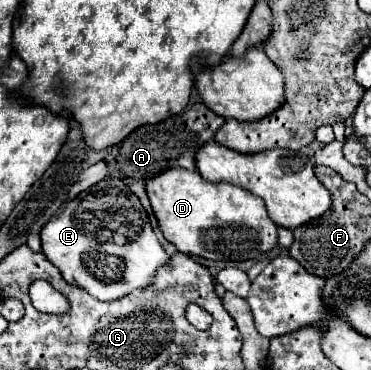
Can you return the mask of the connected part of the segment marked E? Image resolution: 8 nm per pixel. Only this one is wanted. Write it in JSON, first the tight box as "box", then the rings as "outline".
{"box":[41,178,171,302],"outline":[[[105,178],[71,200],[57,218],[43,226],[41,244],[47,260],[61,270],[69,284],[101,302],[153,286],[155,272],[171,258],[157,240],[139,198],[119,178]]]}

